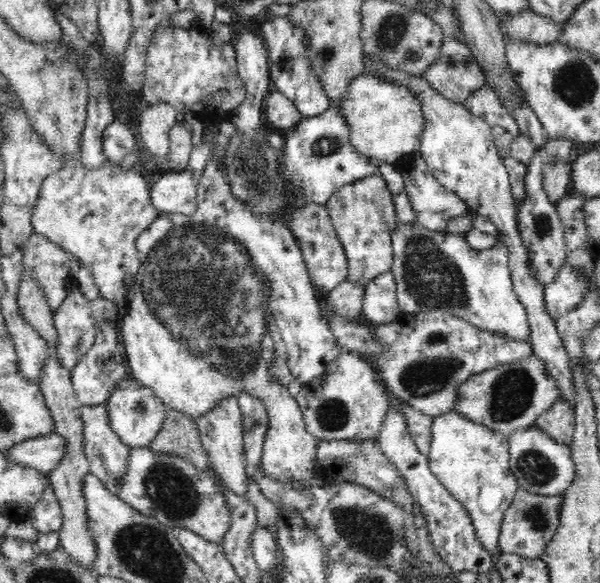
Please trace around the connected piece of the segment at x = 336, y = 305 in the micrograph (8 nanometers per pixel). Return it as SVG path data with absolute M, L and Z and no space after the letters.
M342 281L332 289L326 299L329 311L345 320L358 320L362 316L365 285Z

